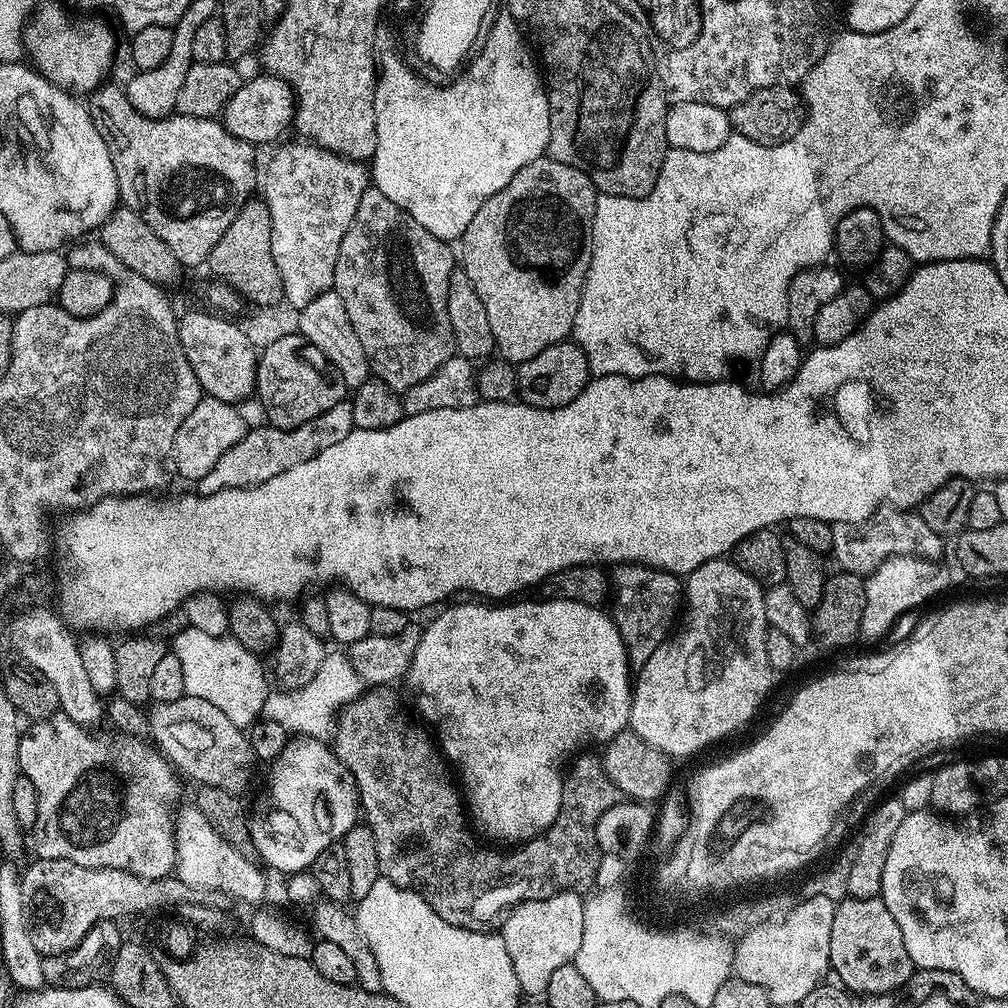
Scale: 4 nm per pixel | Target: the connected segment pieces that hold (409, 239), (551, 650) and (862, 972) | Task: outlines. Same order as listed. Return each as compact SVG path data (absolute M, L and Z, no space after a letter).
M369 186L362 194L361 200L358 201L358 211L354 213L354 222L350 222L350 230L346 230L346 238L342 238L342 246L338 249L338 262L334 266L334 282L332 288L342 298L346 306L346 314L350 314L350 326L354 326L354 334L358 334L358 342L362 342L362 350L366 350L366 358L371 375L377 380L381 380L386 386L390 386L395 392L404 393L410 390L410 386L416 386L418 382L424 382L442 366L456 352L456 343L454 334L450 326L450 314L446 310L446 294L450 290L450 278L453 272L458 268L458 256L454 251L453 245L447 240L439 240L426 226L418 226L414 222L412 215L406 210L402 210L382 190L375 186Z
M535 598L535 599L536 599L536 600L524 600L524 601L522 601L522 602L521 602L521 604L512 604L512 603L516 603L516 602L472 602L472 603L476 603L476 604L456 604L456 605L454 605L454 606L453 606L453 608L448 608L448 609L446 609L446 610L445 610L445 612L444 612L444 613L442 613L442 614L441 614L441 616L436 616L436 617L434 617L434 618L433 618L433 620L432 620L432 621L430 621L430 622L429 622L429 624L428 624L428 629L427 629L427 628L426 628L426 627L425 627L425 628L424 628L424 629L423 629L423 631L421 631L421 633L420 633L420 641L419 641L419 642L418 642L418 650L414 650L414 658L413 658L413 659L412 659L412 661L411 661L411 662L410 662L410 666L409 666L409 667L408 667L408 673L407 673L407 675L406 675L406 684L409 684L409 686L410 686L410 687L412 687L412 692L413 692L413 694L414 694L414 695L416 695L416 708L417 708L417 710L418 710L418 711L420 711L420 716L421 716L421 718L422 718L422 719L424 719L424 720L425 720L425 722L426 722L426 723L428 723L428 724L433 724L433 726L434 726L434 727L436 727L436 728L440 728L440 740L439 740L439 736L438 736L438 747L439 747L439 749L440 749L440 751L441 751L441 753L443 753L443 755L444 755L444 756L445 756L445 757L446 757L446 760L447 760L447 763L448 763L448 764L449 764L449 765L452 765L452 766L454 766L454 768L455 768L455 764L456 764L456 768L457 768L457 769L456 769L456 768L455 768L455 771L456 771L456 772L457 772L457 773L458 773L458 776L459 776L459 772L458 772L458 771L460 771L460 776L461 776L461 778L462 778L462 779L464 779L464 784L465 784L465 785L464 785L464 784L463 784L463 787L464 787L464 788L465 788L465 789L466 789L466 804L467 804L467 807L468 807L468 808L469 808L469 809L470 809L470 816L471 816L471 819L472 819L472 820L473 820L473 821L474 821L474 824L475 824L475 827L476 827L476 828L477 828L477 829L479 829L479 828L478 828L478 827L480 827L480 828L481 828L481 830L482 830L482 831L484 831L484 832L485 832L485 834L486 834L486 835L488 835L488 836L493 836L493 838L494 838L494 839L496 839L496 840L516 840L516 841L512 841L512 842L523 842L523 841L526 841L526 840L532 840L532 839L533 839L533 838L534 838L534 837L535 837L535 836L539 836L539 835L540 835L540 833L542 833L542 832L544 832L544 831L546 831L546 829L547 829L547 828L548 828L548 827L549 827L549 826L550 826L550 825L552 825L552 823L553 823L553 822L554 822L554 818L558 818L558 814L559 814L559 813L560 813L560 807L561 807L561 806L562 806L562 792L520 792L520 776L512 776L512 768L566 768L566 761L567 761L567 760L568 760L568 759L566 759L566 758L567 758L567 756L568 756L568 752L572 752L572 751L574 751L574 750L575 750L575 748L578 748L578 749L577 749L577 750L584 750L584 749L587 749L587 748L588 748L588 747L589 747L589 746L587 746L587 744L597 744L597 746L603 746L603 745L605 745L605 744L607 744L607 743L608 743L608 741L610 741L610 740L612 740L612 739L614 739L614 738L615 738L615 736L617 736L617 735L618 735L618 734L619 734L619 732L622 732L622 731L625 731L625 729L627 729L627 728L628 728L628 727L629 727L629 723L628 723L628 719L629 719L629 718L630 718L630 706L631 706L631 705L632 705L632 686L633 686L633 683L634 683L634 676L633 676L633 673L632 673L632 672L631 672L631 671L630 671L630 665L629 665L629 662L628 662L628 655L627 655L627 654L626 654L626 646L625 646L625 645L624 645L624 643L623 643L623 642L622 642L622 634L621 634L621 633L620 633L620 631L619 631L619 630L618 630L618 626L617 626L617 625L616 625L616 624L615 624L615 622L613 622L613 620L612 620L612 618L611 618L611 615L609 615L609 613L608 613L608 612L607 612L607 611L604 611L604 610L601 610L601 609L600 609L600 608L599 608L599 607L597 607L597 605L594 605L594 604L583 604L583 603L582 603L582 602L574 602L574 601L573 601L573 600L546 600L546 599L540 599L540 598Z
M848 896L837 903L834 922L830 922L830 968L849 993L860 992L861 997L898 993L912 977L914 965L906 942L902 942L902 930L898 930L894 914L890 914L886 902L879 896Z

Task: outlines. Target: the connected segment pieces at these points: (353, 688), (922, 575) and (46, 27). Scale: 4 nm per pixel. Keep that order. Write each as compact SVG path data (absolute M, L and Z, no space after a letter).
M329 651L322 666L318 666L318 674L314 674L304 688L269 691L262 716L270 722L278 722L278 726L290 734L303 734L311 736L313 741L324 742L333 735L341 709L358 699L365 688L364 680L358 670L354 670L348 655L343 651Z
M891 556L882 562L882 566L869 572L864 581L866 610L862 610L860 636L876 640L895 626L899 616L934 599L948 584L948 572L942 565L935 560L923 560L921 556Z
M41 3L25 24L23 34L24 50L31 67L60 88L73 94L91 94L109 79L108 71L116 56L116 36L110 25L103 24L100 20L68 20L60 7Z

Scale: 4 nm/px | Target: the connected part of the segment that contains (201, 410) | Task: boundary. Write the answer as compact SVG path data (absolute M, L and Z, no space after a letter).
M205 395L198 402L198 406L194 406L194 410L190 410L186 422L182 422L182 426L178 426L178 434L174 438L172 462L175 475L179 479L180 476L189 482L202 479L214 466L214 462L218 462L218 458L222 458L222 454L226 454L226 450L230 450L230 446L234 446L234 442L238 442L244 437L250 424L249 421L244 421L244 416L240 411L241 409L237 405L215 400L210 395Z

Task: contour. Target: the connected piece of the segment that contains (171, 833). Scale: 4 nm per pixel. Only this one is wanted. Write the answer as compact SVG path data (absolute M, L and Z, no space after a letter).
M63 714L48 716L45 720L37 720L31 725L32 729L25 731L20 737L18 746L18 762L21 773L27 778L36 791L36 821L30 829L30 844L36 847L35 855L41 860L62 858L74 862L83 868L113 868L126 870L138 878L160 880L163 876L173 875L176 866L176 822L174 807L179 805L181 777L172 763L160 753L159 748L153 746L147 739L127 734L117 735L117 740L107 740L104 736L95 736L95 731L79 725Z

